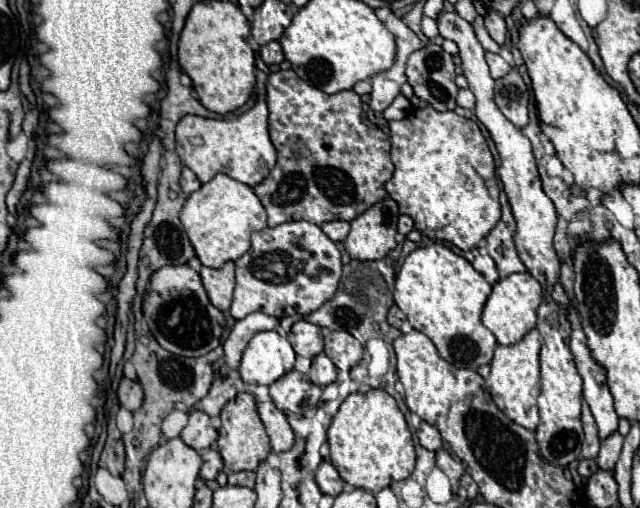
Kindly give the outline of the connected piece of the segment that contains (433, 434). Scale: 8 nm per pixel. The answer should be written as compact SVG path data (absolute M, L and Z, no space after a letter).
M426 421L420 423L416 435L418 435L418 439L420 439L420 445L426 447L426 449L430 449L430 451L436 451L436 449L442 447L442 437L440 437L438 429L436 429L434 425L428 425Z

